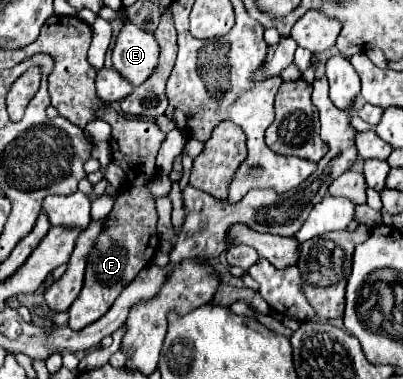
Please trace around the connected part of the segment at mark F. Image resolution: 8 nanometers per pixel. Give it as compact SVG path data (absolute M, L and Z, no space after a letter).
M110 105L100 107L94 111L96 119L106 121L112 127L110 149L112 161L120 165L126 173L126 185L118 193L114 193L114 207L104 221L102 235L98 235L88 259L86 259L86 273L84 273L84 287L78 299L68 309L70 321L68 325L74 331L84 329L88 323L100 319L122 293L122 289L134 279L140 269L144 269L154 253L158 251L158 237L156 237L156 197L146 189L146 185L156 177L156 153L166 139L166 133L154 121L140 121L126 117L112 109Z

